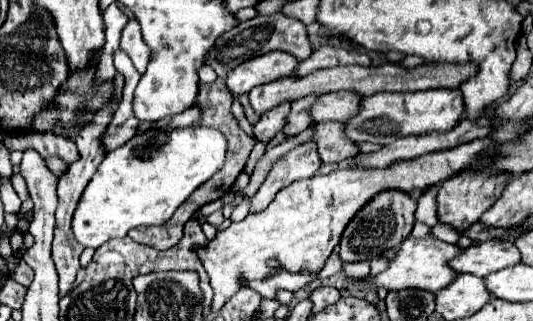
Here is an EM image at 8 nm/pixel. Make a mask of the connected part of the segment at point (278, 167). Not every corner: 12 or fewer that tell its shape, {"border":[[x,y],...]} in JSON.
{"border":[[314,142],[274,162],[250,212],[262,212],[284,186],[314,176],[322,162]]}

